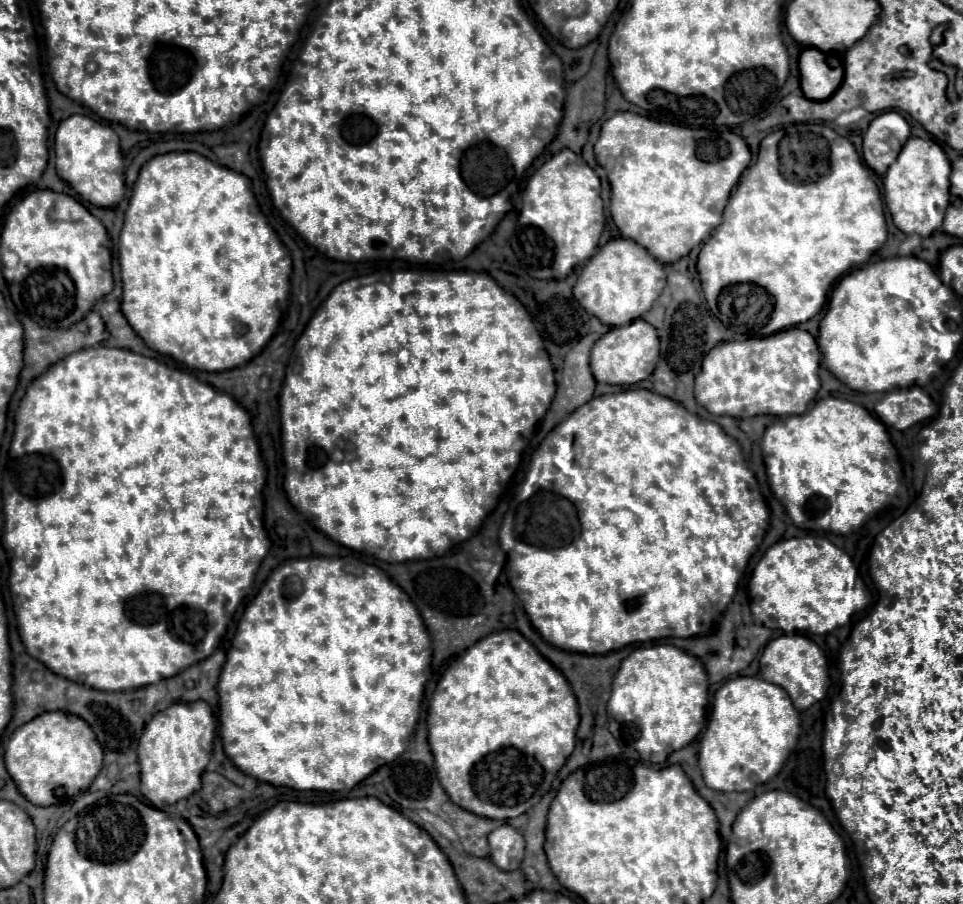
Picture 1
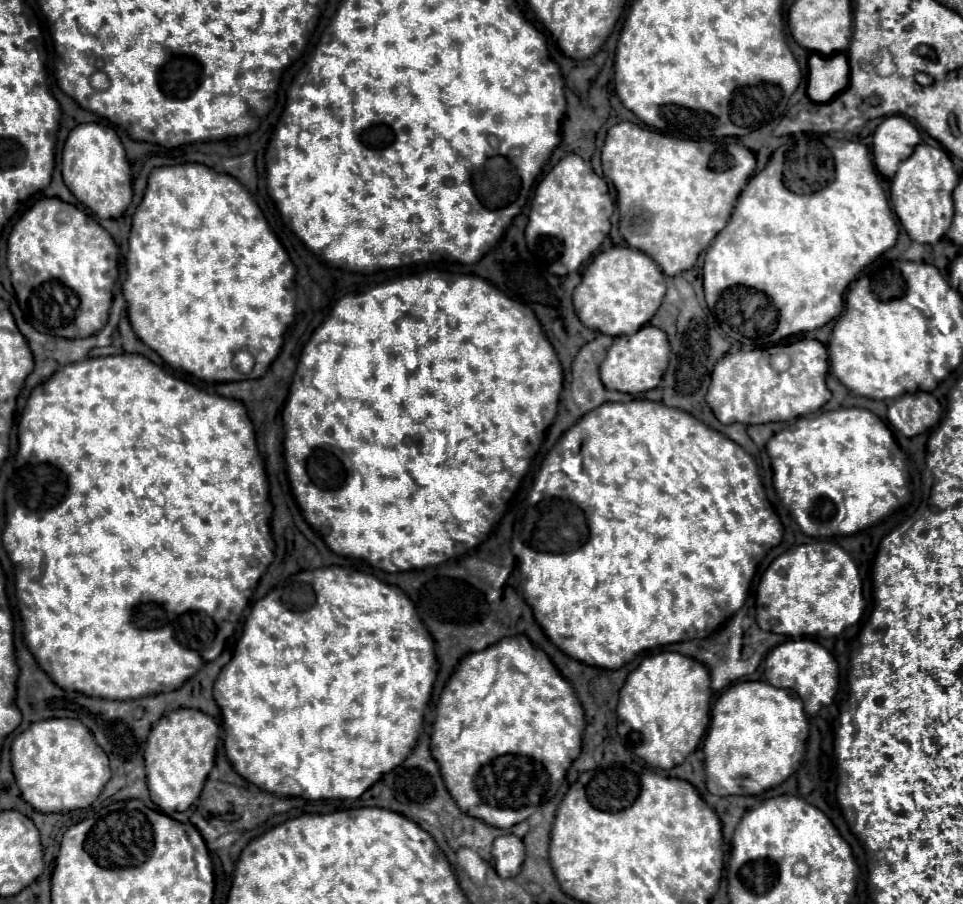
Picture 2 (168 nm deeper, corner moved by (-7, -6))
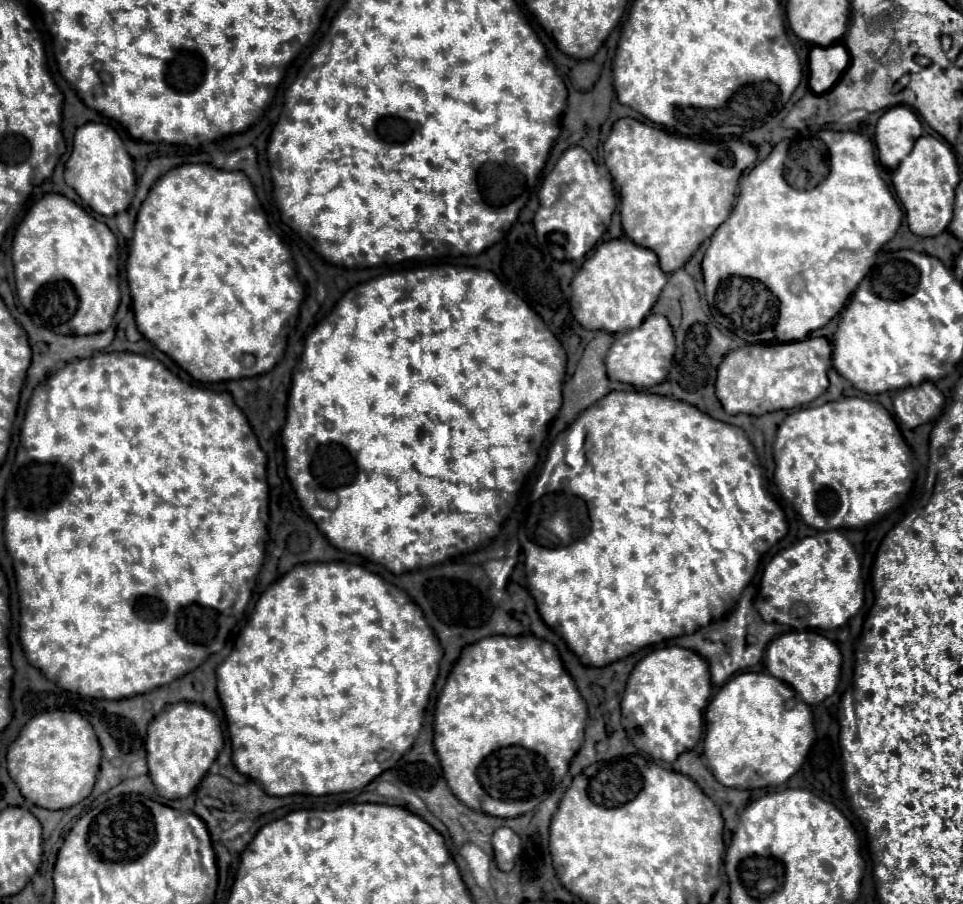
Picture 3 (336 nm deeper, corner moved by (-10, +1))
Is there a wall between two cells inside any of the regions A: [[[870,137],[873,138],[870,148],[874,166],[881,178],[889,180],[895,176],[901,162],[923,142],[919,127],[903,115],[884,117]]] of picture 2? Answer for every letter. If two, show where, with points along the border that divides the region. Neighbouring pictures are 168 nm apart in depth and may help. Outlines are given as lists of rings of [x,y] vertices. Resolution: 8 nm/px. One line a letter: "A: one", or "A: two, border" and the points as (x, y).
A: one

